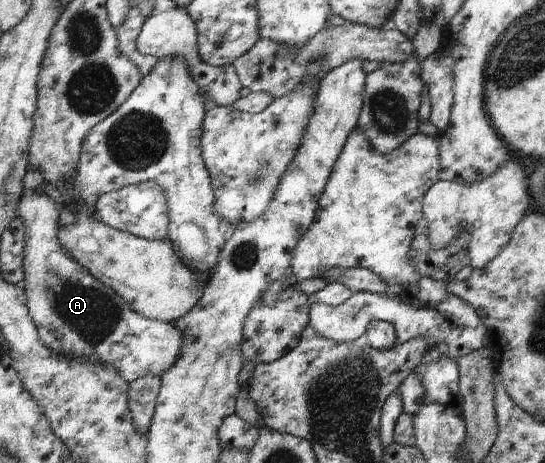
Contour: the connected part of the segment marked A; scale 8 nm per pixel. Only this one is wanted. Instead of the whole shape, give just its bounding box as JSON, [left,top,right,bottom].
[18,169,183,383]

